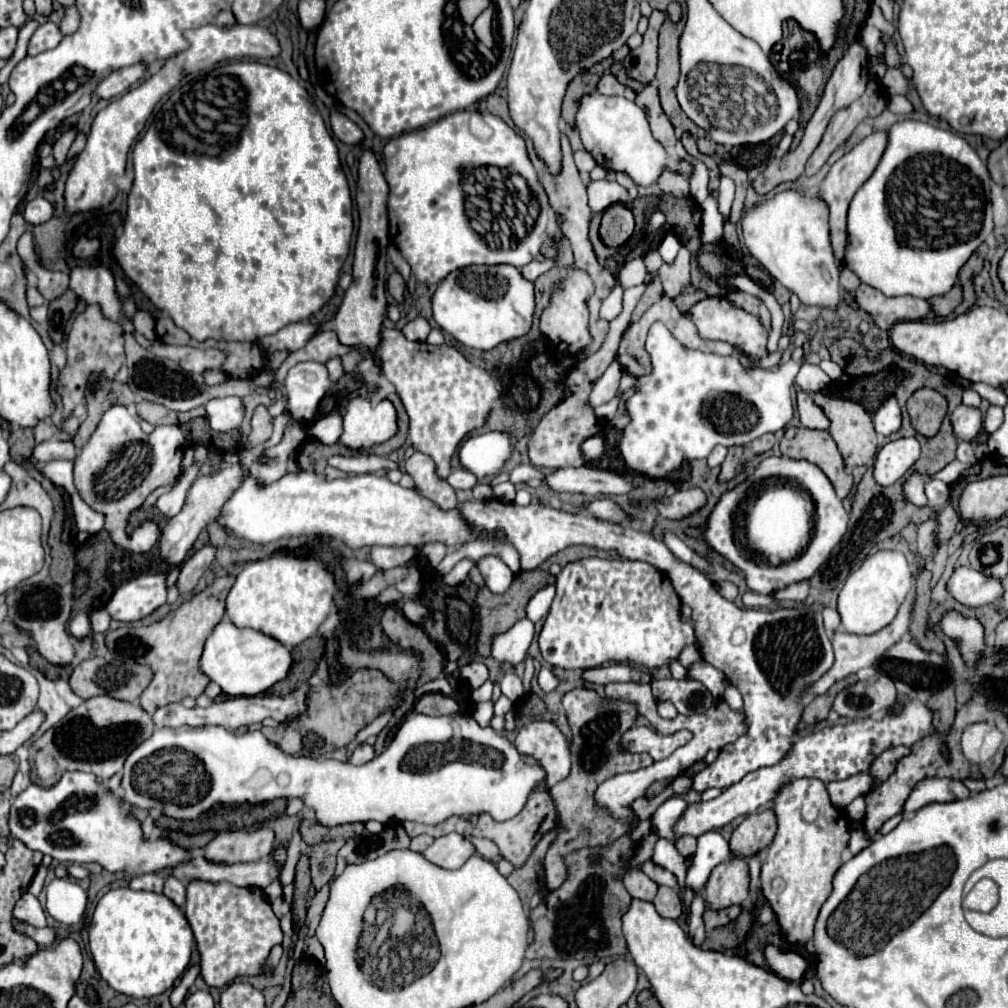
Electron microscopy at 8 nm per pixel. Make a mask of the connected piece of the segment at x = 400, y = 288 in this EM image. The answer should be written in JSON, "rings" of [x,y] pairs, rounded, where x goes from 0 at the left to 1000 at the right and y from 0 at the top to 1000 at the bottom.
{"rings":[[[390,270],[390,272],[386,274],[386,278],[384,278],[384,288],[386,288],[386,292],[388,292],[394,300],[400,298],[400,292],[402,292],[402,280],[400,280],[400,276],[398,276],[396,270]]]}

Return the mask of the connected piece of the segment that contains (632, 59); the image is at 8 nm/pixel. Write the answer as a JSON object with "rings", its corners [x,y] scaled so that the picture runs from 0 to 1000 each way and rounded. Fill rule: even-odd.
{"rings":[[[648,10],[646,18],[644,18],[644,28],[638,36],[638,44],[630,50],[624,52],[624,56],[618,60],[618,65],[622,69],[622,73],[638,83],[644,83],[650,77],[650,69],[652,69],[652,36],[654,36],[654,28],[660,20],[660,14],[654,10]]]}

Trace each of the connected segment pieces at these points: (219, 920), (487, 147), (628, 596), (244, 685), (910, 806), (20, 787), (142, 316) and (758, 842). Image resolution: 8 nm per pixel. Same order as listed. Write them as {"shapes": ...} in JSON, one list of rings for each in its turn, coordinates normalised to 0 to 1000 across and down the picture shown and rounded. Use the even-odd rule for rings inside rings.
{"shapes":[[[[199,875],[186,877],[184,911],[193,927],[199,944],[199,968],[207,978],[223,980],[233,968],[253,968],[259,964],[267,942],[279,937],[281,925],[277,911],[257,881],[235,881],[227,875]]],[[[465,109],[445,113],[438,117],[436,121],[426,123],[420,129],[404,131],[404,133],[398,133],[386,139],[380,149],[382,165],[384,165],[382,179],[388,188],[386,190],[386,234],[388,234],[388,240],[396,246],[398,254],[406,260],[410,274],[420,282],[436,282],[445,270],[467,264],[467,262],[507,262],[507,264],[517,266],[535,252],[535,246],[539,242],[543,220],[547,216],[547,202],[533,177],[531,165],[525,159],[521,139],[507,125],[503,125],[497,117],[485,111],[481,111],[481,115],[477,113],[479,111],[465,111]],[[475,165],[495,165],[495,167],[501,167],[503,171],[513,171],[523,179],[527,190],[531,192],[537,210],[535,210],[531,224],[523,230],[523,234],[517,240],[489,248],[485,246],[481,236],[475,234],[467,226],[465,216],[461,212],[461,190],[459,190],[457,181],[459,181],[461,171],[469,171]]],[[[578,554],[557,563],[551,583],[553,589],[535,629],[535,645],[551,663],[588,663],[598,657],[624,657],[638,663],[654,663],[672,653],[682,639],[689,637],[688,621],[676,613],[676,595],[664,573],[642,558]]],[[[221,613],[205,633],[197,665],[227,690],[255,690],[281,675],[289,657],[289,647],[275,635],[249,623],[235,623],[227,613]]],[[[916,772],[904,784],[902,792],[896,798],[896,808],[904,808],[924,796],[945,796],[961,790],[961,784],[955,776],[945,772]]],[[[21,748],[21,752],[19,752],[19,764],[17,764],[15,774],[13,774],[13,778],[11,778],[11,792],[19,790],[19,786],[23,786],[23,784],[31,778],[31,776],[29,776],[29,764],[31,764],[29,754],[27,754],[25,748]]],[[[136,310],[134,312],[134,315],[132,315],[132,323],[134,323],[134,327],[138,329],[138,331],[142,331],[142,333],[146,333],[146,335],[154,335],[154,317],[146,312],[146,310]]],[[[765,802],[743,808],[729,821],[729,825],[725,829],[723,837],[725,837],[727,849],[739,851],[753,843],[763,841],[769,825],[771,825],[771,813],[769,813],[769,806]]]]}

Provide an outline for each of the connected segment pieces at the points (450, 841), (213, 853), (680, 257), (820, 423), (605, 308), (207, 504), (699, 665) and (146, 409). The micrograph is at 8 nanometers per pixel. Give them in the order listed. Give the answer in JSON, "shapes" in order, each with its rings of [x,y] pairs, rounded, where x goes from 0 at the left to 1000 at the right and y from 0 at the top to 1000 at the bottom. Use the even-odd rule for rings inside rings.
{"shapes":[[[[441,827],[438,831],[434,831],[422,845],[420,849],[438,859],[438,861],[443,861],[443,863],[451,863],[451,861],[457,861],[469,847],[471,847],[471,839],[467,837],[465,831],[457,829],[457,827]]],[[[267,821],[255,823],[233,823],[217,825],[205,839],[203,851],[213,857],[235,857],[235,855],[253,855],[261,849],[267,849],[273,827]]],[[[678,244],[670,256],[670,262],[658,262],[654,266],[654,276],[658,280],[658,288],[664,296],[670,296],[676,292],[678,284],[686,282],[686,272],[684,272],[684,248]]],[[[791,387],[791,409],[793,409],[797,425],[811,425],[811,427],[820,427],[822,425],[822,415],[805,397],[805,393],[799,391],[797,387]]],[[[612,282],[612,284],[608,286],[608,290],[600,296],[594,313],[596,313],[598,317],[608,317],[608,315],[616,310],[616,296],[618,296],[618,286]]],[[[233,460],[233,462],[227,462],[227,464],[217,466],[215,470],[197,472],[197,474],[191,478],[191,482],[189,482],[188,488],[186,488],[186,498],[184,498],[182,506],[180,506],[176,512],[172,512],[172,514],[164,520],[164,524],[162,524],[162,528],[160,528],[160,534],[158,534],[158,552],[160,552],[162,558],[166,558],[168,562],[178,562],[178,560],[184,558],[184,554],[186,554],[186,550],[188,550],[191,538],[195,536],[197,528],[203,524],[203,520],[205,520],[207,516],[213,516],[213,514],[215,514],[215,510],[217,510],[219,502],[223,500],[223,496],[225,496],[225,494],[229,492],[229,488],[239,480],[241,470],[243,470],[243,466],[239,466],[239,464]]],[[[697,655],[689,657],[682,663],[682,673],[694,676],[698,681],[701,681],[701,685],[709,693],[717,690],[719,681],[721,681],[721,673],[717,671],[717,667]]],[[[140,397],[136,399],[136,409],[140,415],[144,415],[148,421],[152,423],[160,423],[160,421],[174,421],[176,415],[174,411],[170,411],[166,405],[162,405],[160,401],[150,401],[148,397]]]]}

